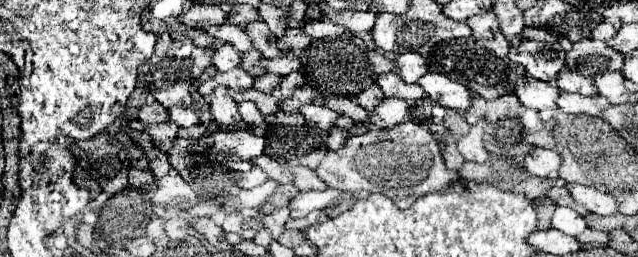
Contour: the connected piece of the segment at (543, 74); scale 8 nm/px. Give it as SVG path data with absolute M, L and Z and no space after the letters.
M521 40L519 46L511 46L509 58L525 68L531 78L541 82L555 84L559 70L565 68L565 50L559 48L559 42L533 42Z

